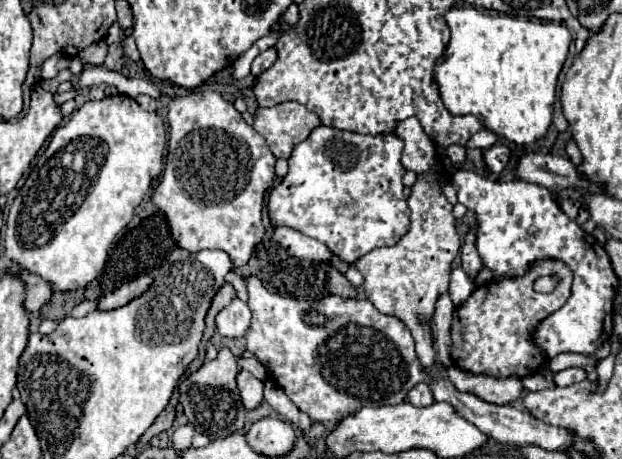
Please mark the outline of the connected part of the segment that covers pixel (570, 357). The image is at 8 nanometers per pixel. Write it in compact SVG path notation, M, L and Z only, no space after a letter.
M571 352L562 353L550 361L549 367L553 373L570 367L584 368L584 370L588 372L588 378L590 378L592 382L598 380L598 376L596 376L596 368L594 368L594 358L592 358L592 356L580 356L580 354Z

